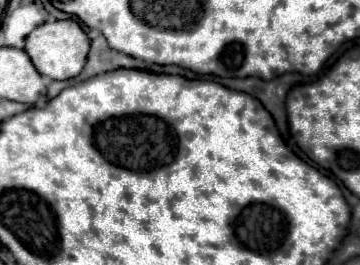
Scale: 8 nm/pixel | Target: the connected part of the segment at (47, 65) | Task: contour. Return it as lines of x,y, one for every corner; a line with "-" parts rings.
55,20
55,22
45,22
37,26
27,38
25,38
25,52
29,54
33,66
41,76
47,76
51,80
67,80
77,76
89,54
89,38
81,30
81,26
75,20

